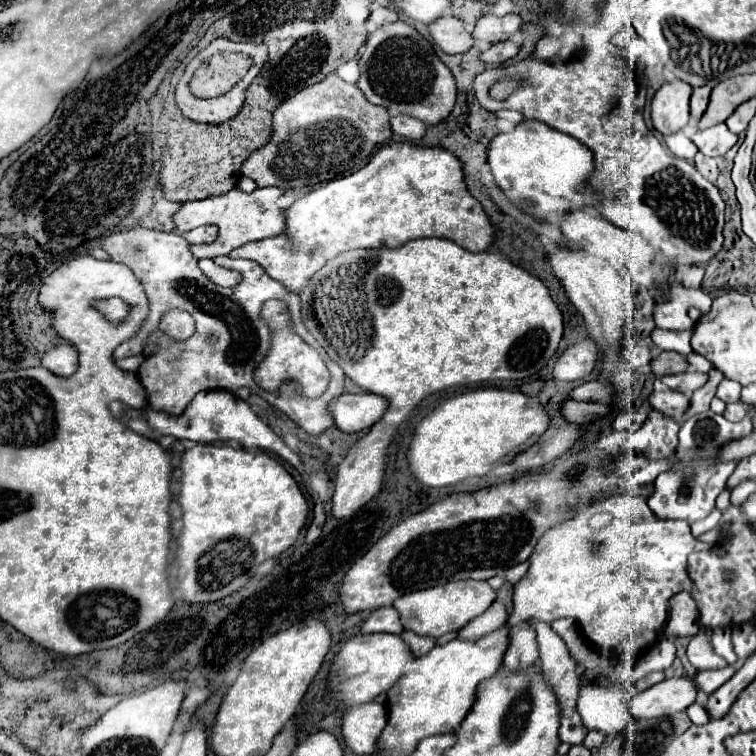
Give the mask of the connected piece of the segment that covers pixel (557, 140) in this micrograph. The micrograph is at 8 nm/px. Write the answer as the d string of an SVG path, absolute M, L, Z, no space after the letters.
M522 119L522 123L518 123L510 133L498 133L496 139L492 139L492 143L490 143L488 163L490 163L496 185L510 199L510 203L516 205L522 213L530 213L536 219L560 223L560 217L564 215L564 211L584 209L584 207L596 203L596 195L580 191L580 187L584 185L584 179L588 179L588 175L594 169L592 153L574 137L560 133L536 119Z

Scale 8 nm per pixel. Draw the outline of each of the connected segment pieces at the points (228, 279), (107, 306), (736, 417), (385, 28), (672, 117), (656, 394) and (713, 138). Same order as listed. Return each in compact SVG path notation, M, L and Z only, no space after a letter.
M200 259L200 269L218 286L234 287L241 281L241 275L237 271L220 267L212 259Z
M102 299L102 301L94 301L96 303L96 307L98 307L98 311L106 317L106 319L110 319L110 321L124 321L126 319L126 315L130 313L130 307L122 301L122 299Z
M730 403L730 405L724 409L722 415L724 415L726 419L730 419L730 421L740 421L746 413L748 413L748 411L746 411L740 403Z
M392 7L372 9L366 27L370 33L374 31L360 57L358 87L366 99L374 105L386 107L392 115L404 113L426 125L438 125L444 121L454 109L456 85L450 69L438 59L432 45L412 25L398 21L398 11Z
M684 81L664 83L652 99L652 125L662 135L672 135L686 127L690 119L690 85Z
M656 381L656 389L648 397L648 403L652 409L662 411L664 415L670 415L674 419L684 419L690 407L690 399L684 393L664 387L662 381Z
M724 123L714 125L710 129L702 129L702 131L694 133L690 139L704 155L710 155L710 157L728 153L734 147L734 143L738 141L738 137L734 133L730 133Z

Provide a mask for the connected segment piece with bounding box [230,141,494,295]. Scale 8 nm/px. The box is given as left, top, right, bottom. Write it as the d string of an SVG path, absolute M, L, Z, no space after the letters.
M392 141L376 151L370 163L342 179L334 179L286 209L286 233L250 241L230 253L256 261L274 281L300 295L304 283L328 259L352 249L396 249L420 237L444 237L482 253L494 245L494 229L482 205L468 193L460 161L442 147L420 147Z

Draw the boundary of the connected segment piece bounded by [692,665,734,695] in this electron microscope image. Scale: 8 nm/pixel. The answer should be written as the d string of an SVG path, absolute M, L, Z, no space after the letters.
M728 665L724 669L718 669L718 671L698 671L696 677L692 679L696 689L704 695L710 695L710 691L716 691L722 683L726 683L730 677L734 675L734 667Z

